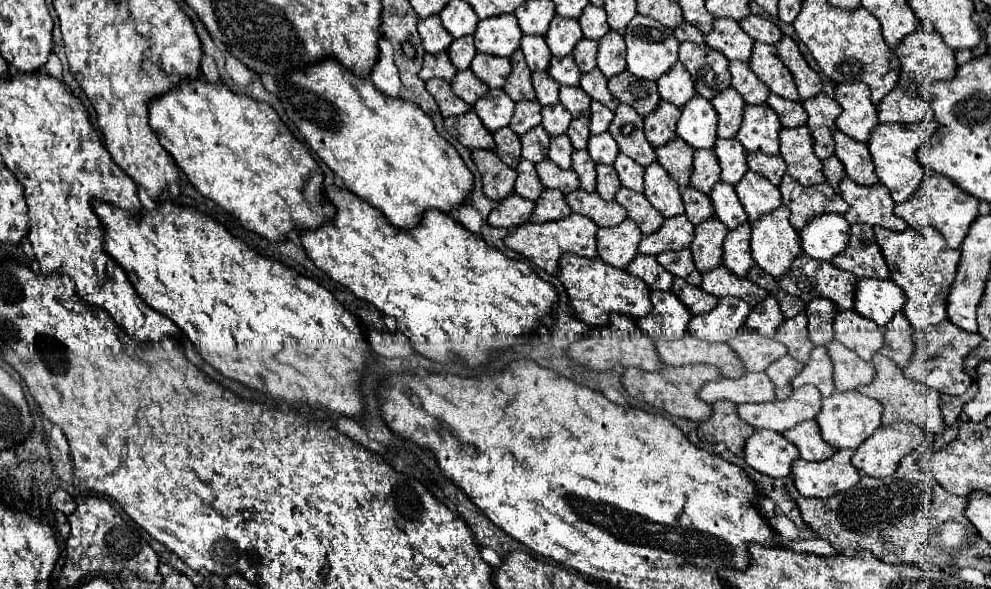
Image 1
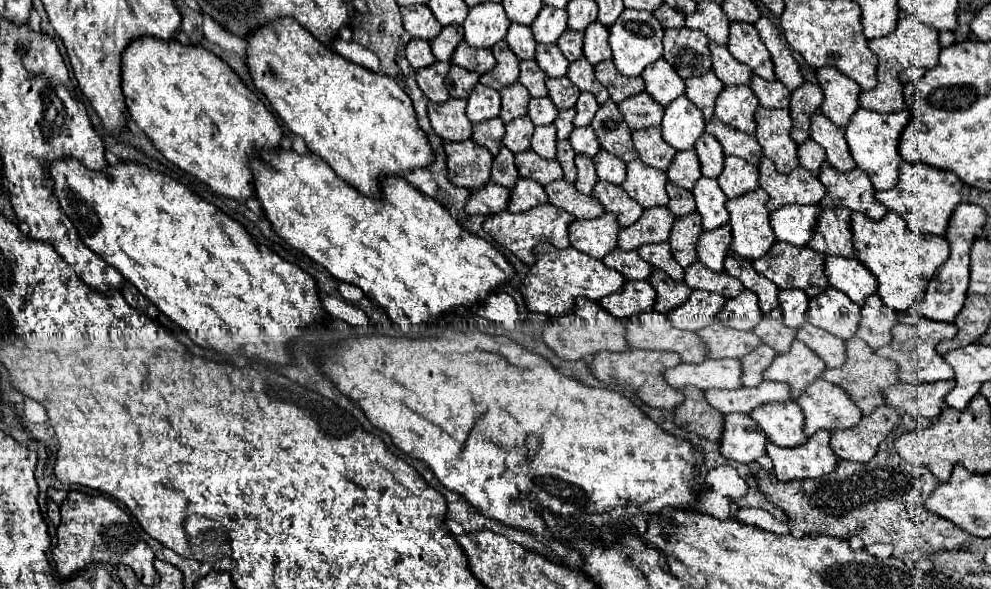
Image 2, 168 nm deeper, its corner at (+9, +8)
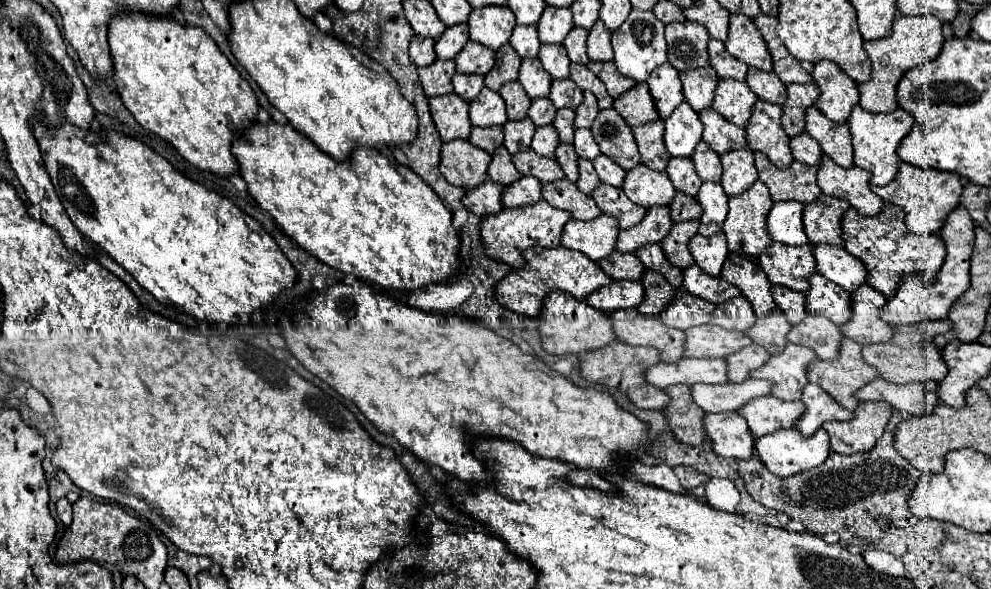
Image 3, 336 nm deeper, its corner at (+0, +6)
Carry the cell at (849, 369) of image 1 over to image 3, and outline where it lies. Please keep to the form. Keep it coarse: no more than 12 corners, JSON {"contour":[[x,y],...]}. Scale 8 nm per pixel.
{"contour":[[806,314],[786,334],[820,360],[838,356],[842,334],[824,316]]}

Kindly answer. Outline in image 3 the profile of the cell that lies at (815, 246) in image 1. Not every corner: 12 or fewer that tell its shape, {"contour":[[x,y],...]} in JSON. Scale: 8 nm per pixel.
{"contour":[[774,202],[766,228],[774,242],[808,244],[800,202]]}

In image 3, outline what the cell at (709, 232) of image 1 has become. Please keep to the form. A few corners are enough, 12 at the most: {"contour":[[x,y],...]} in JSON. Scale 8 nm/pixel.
{"contour":[[678,222],[660,246],[672,266],[694,264],[688,242],[698,222]]}

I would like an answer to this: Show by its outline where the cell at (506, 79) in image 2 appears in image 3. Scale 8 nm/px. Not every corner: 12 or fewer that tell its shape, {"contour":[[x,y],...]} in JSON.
{"contour":[[510,44],[496,52],[484,84],[498,90],[516,80],[522,58]]}

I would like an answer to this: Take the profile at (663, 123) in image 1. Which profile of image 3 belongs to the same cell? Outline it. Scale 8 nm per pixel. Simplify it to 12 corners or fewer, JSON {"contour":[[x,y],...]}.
{"contour":[[646,82],[614,100],[614,110],[630,124],[658,120]]}

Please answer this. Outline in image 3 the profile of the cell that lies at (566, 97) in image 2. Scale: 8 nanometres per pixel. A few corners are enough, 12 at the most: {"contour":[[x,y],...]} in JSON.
{"contour":[[570,78],[554,80],[548,98],[556,108],[578,108],[582,90]]}

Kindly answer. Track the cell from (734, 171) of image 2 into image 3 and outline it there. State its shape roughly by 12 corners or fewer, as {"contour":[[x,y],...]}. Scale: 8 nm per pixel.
{"contour":[[750,148],[720,156],[720,184],[742,194],[758,178]]}

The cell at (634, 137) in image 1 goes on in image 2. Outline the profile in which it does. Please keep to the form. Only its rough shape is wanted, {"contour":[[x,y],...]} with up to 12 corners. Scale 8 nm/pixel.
{"contour":[[613,100],[591,122],[601,148],[637,160],[631,130]]}

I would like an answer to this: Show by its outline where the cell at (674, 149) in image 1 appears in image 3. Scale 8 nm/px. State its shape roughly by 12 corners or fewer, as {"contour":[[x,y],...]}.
{"contour":[[664,120],[634,126],[642,164],[664,172]]}

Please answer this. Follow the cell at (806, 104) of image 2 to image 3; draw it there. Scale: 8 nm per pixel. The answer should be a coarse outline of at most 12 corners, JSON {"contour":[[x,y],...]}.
{"contour":[[814,82],[788,84],[782,126],[788,136],[804,132],[806,108],[816,102]]}

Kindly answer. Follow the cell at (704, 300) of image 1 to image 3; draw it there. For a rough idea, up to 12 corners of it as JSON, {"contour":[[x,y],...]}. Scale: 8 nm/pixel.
{"contour":[[646,270],[636,310],[658,316],[676,294],[668,280]]}

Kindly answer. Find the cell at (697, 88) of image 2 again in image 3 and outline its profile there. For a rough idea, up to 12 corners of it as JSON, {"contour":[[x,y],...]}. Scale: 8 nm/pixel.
{"contour":[[712,66],[680,72],[686,102],[712,106],[718,74]]}

